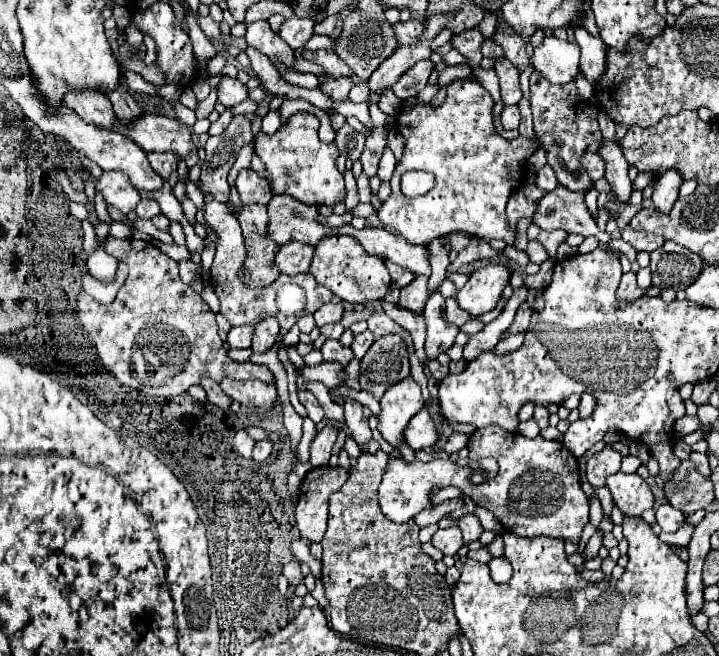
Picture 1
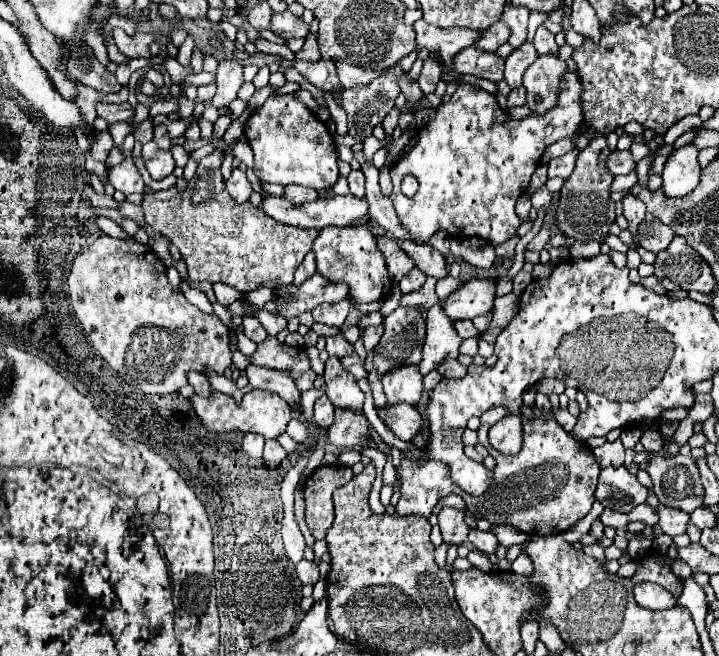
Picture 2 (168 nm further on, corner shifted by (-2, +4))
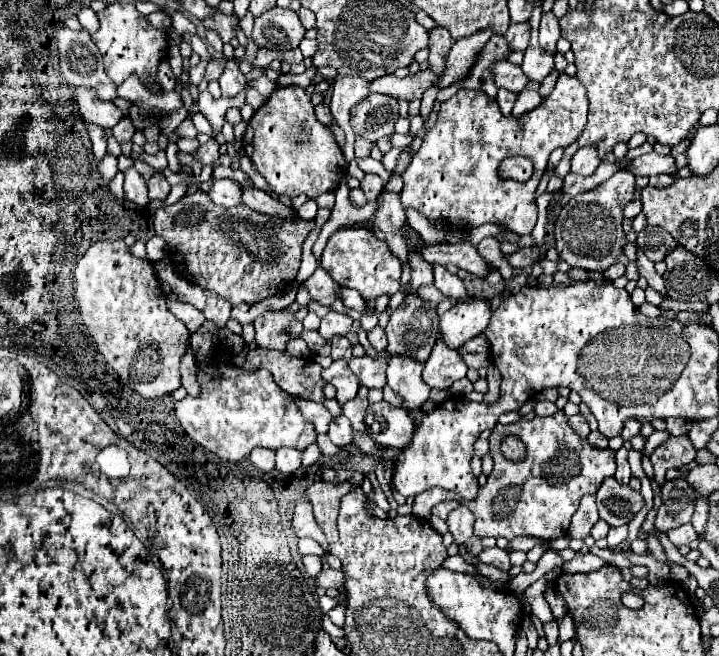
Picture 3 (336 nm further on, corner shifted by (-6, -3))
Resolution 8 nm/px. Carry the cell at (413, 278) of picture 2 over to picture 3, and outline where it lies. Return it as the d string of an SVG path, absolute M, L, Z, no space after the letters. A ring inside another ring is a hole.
M410 251L408 261L410 261L410 267L412 267L412 281L410 281L412 293L416 293L418 287L430 285L434 281L434 273L432 273L432 265L426 263L418 251Z

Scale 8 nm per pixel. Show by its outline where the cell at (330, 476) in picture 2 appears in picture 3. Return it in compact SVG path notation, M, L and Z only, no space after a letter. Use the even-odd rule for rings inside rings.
M316 481L316 483L312 483L312 485L306 487L306 497L308 497L310 505L312 505L314 519L320 525L320 529L324 531L328 543L336 543L338 541L336 517L338 517L340 499L348 491L352 491L350 483L332 485L328 481Z

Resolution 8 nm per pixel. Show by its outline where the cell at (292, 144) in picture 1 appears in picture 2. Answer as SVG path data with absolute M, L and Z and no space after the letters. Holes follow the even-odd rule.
M292 94L270 96L264 106L254 110L244 126L248 144L254 150L254 174L264 182L298 184L314 190L328 190L338 180L338 154L334 138L324 122L316 118Z

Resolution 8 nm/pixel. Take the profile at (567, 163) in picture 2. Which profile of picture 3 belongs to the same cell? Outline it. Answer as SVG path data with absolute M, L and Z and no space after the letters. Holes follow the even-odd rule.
M582 147L572 157L572 171L582 177L592 175L598 165L600 165L600 157L598 151L594 151L594 147Z

